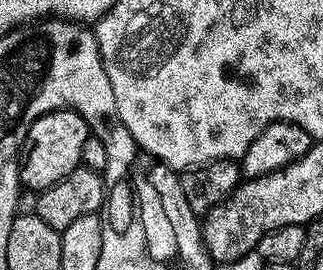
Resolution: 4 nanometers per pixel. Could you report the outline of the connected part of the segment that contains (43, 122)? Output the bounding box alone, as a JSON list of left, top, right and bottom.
[18,111,89,193]

